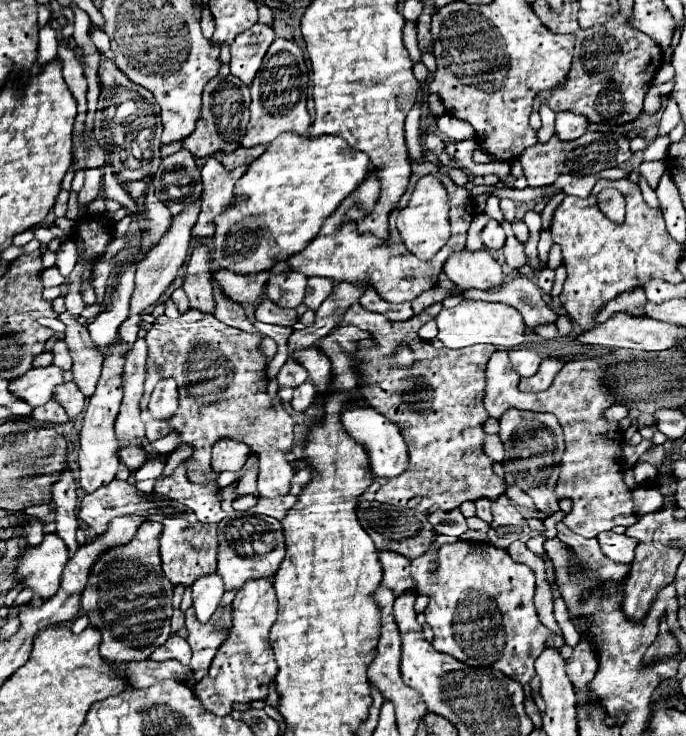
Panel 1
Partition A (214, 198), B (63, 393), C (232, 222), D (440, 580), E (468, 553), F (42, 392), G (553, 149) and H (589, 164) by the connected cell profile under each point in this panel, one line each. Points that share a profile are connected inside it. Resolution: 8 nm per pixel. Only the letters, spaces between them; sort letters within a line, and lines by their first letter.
A
B
C
D E
F
G H

